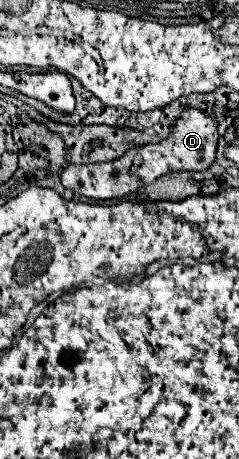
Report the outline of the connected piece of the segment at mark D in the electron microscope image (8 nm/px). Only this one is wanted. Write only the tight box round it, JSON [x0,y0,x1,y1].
[60,107,218,199]

